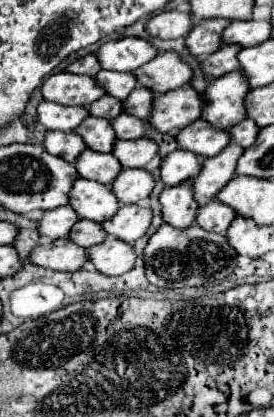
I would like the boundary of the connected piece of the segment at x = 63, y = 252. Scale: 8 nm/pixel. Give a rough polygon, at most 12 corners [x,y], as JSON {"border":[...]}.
{"border":[[69,238],[37,246],[31,260],[43,268],[75,272],[87,248]]}

